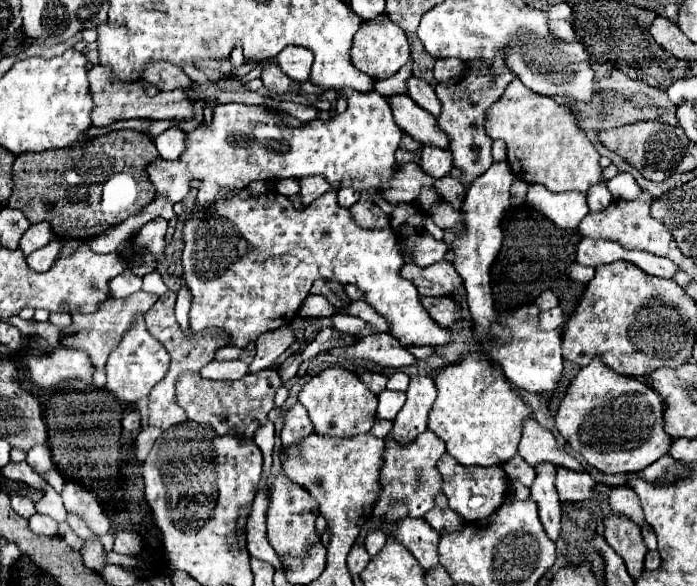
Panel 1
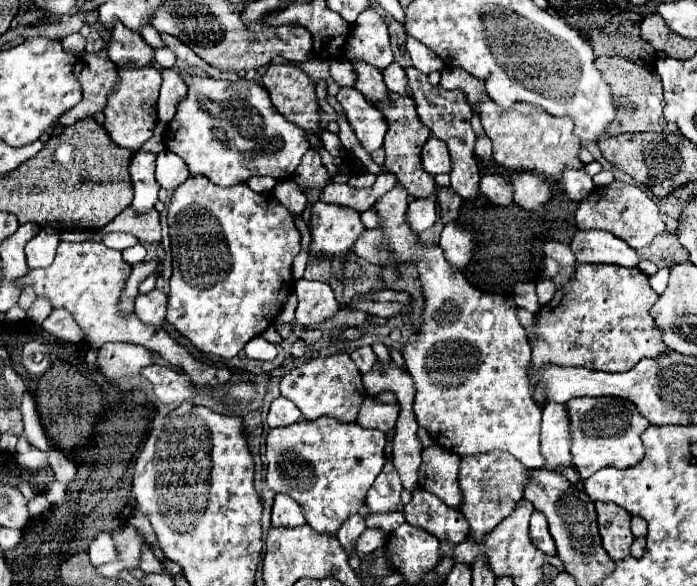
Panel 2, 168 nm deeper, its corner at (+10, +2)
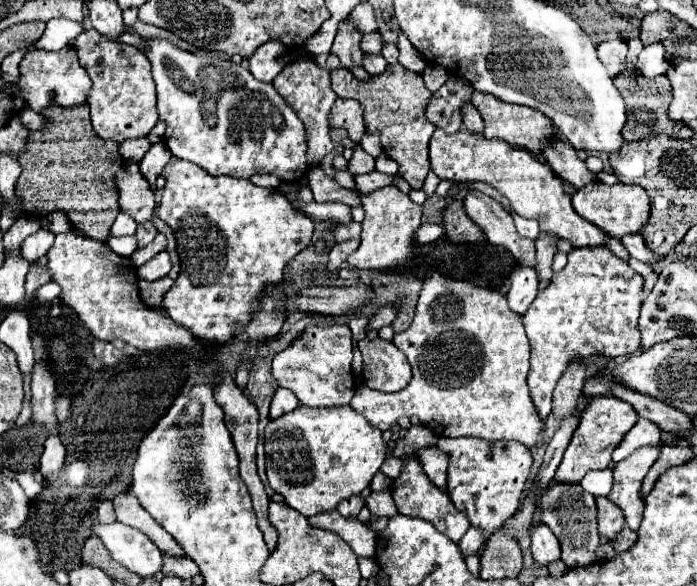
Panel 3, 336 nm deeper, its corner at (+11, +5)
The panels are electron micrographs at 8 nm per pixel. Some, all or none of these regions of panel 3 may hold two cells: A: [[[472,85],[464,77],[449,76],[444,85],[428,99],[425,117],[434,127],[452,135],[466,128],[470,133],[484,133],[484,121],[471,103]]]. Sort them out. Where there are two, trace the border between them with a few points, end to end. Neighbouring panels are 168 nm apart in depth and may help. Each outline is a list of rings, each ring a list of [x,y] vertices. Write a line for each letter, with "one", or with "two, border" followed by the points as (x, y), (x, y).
A: two, border (470, 102), (468, 101), (462, 107), (463, 127)

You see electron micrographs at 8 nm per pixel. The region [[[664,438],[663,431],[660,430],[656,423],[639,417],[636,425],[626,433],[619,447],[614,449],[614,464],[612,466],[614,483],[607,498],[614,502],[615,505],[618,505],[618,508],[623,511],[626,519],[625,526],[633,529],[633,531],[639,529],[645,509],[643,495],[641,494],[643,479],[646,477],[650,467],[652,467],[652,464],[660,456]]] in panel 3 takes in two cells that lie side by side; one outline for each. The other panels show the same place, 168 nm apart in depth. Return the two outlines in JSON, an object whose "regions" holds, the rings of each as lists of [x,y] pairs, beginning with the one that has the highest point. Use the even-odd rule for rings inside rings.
{"regions":[[[[639,417],[638,422],[626,433],[619,447],[614,449],[613,460],[623,460],[644,446],[662,446],[664,438],[663,431],[656,423]]],[[[644,446],[629,457],[614,461],[612,466],[614,483],[607,498],[623,511],[625,526],[633,531],[639,529],[645,509],[641,494],[643,479],[660,451],[661,446]]]]}

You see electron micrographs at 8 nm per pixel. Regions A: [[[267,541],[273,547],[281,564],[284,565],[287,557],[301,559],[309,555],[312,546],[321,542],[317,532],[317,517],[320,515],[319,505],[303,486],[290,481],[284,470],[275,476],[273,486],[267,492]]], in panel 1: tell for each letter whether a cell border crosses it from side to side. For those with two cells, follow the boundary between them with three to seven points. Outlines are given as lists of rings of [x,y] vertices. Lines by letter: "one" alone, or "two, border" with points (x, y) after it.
A: one

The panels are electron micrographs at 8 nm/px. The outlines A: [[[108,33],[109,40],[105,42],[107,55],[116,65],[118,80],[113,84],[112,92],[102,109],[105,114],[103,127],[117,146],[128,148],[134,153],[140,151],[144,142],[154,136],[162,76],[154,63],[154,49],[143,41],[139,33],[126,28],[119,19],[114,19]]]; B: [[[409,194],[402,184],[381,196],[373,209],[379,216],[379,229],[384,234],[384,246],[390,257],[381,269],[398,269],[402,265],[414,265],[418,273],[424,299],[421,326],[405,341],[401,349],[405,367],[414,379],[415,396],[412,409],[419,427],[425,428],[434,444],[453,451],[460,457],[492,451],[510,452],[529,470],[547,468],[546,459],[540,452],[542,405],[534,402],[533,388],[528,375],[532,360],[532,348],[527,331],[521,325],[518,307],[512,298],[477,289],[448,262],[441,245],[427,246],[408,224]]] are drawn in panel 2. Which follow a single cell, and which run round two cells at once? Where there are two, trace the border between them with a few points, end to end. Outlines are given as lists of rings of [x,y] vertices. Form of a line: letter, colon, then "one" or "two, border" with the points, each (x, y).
A: two, border (154, 64), (137, 66), (129, 62), (125, 66), (116, 67)
B: one

